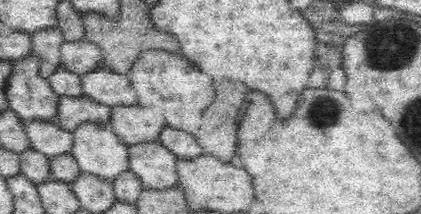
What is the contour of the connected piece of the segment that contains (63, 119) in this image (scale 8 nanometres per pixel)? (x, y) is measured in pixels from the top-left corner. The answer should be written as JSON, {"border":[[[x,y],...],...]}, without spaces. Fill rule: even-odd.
{"border":[[[84,95],[60,96],[56,112],[50,120],[65,131],[72,131],[80,122],[86,120],[106,123],[110,109],[104,104],[97,104],[90,99],[86,99]]]}

